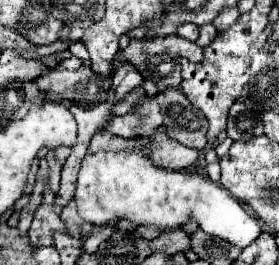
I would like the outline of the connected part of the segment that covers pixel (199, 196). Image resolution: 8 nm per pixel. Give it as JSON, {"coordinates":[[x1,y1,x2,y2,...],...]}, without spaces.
{"coordinates":[[142,148,86,154,82,170,78,172,74,200,82,220,94,226,112,226,118,220,130,220,134,226,154,226,160,232,176,232,188,222,196,222,206,234,222,238,236,248,246,248,262,232,260,222,248,216,228,190,198,174,158,168]]}

